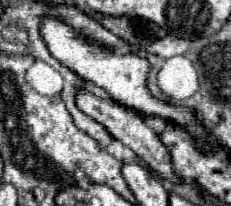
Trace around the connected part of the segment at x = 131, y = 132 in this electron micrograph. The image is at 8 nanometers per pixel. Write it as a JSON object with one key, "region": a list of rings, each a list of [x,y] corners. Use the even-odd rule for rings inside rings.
{"region":[[[76,89],[76,105],[78,105],[80,111],[84,111],[84,113],[90,115],[92,119],[96,119],[100,125],[104,125],[104,129],[106,129],[114,139],[122,141],[122,143],[124,143],[126,147],[130,147],[140,159],[144,159],[144,161],[150,165],[150,169],[154,169],[156,173],[160,173],[160,175],[162,175],[164,179],[168,179],[168,181],[174,181],[174,183],[180,181],[178,175],[176,175],[174,169],[172,169],[168,149],[162,145],[158,133],[156,133],[154,129],[150,129],[150,127],[144,123],[144,119],[142,119],[140,115],[136,115],[134,111],[124,109],[122,105],[118,105],[118,103],[114,103],[114,101],[100,99],[98,95],[94,95],[94,93],[88,91],[88,89]]]}

